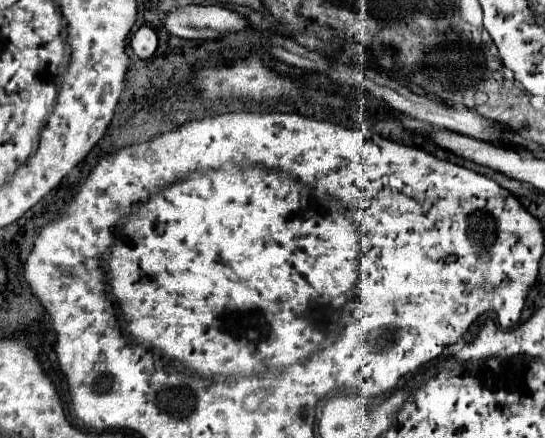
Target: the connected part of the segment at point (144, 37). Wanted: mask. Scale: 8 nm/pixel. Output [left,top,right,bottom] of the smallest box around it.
[130,25,158,59]

